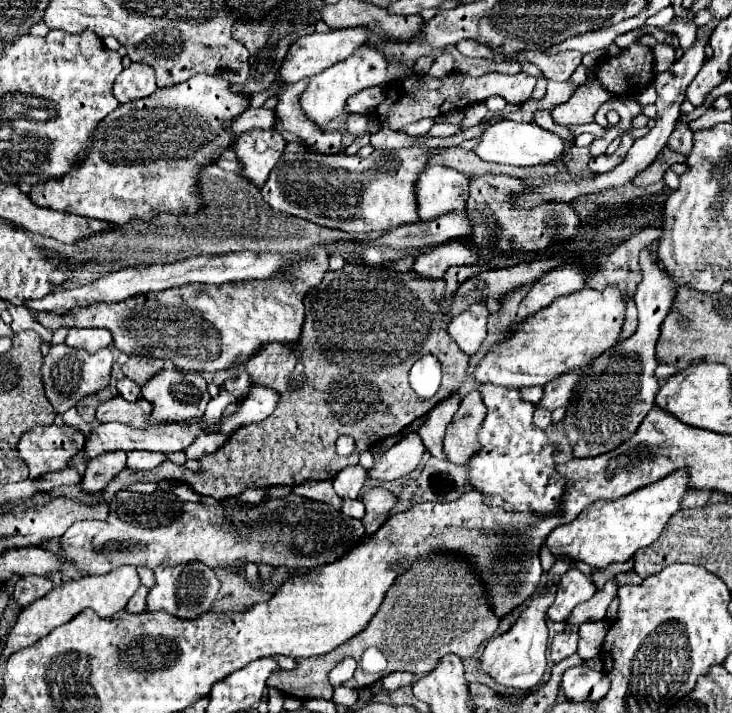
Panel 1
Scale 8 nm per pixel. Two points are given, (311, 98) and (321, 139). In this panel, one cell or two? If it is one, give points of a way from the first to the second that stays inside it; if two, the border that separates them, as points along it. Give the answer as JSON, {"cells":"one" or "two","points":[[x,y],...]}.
{"cells":"two","points":[[308,79],[307,87],[300,97],[300,107],[304,110],[304,115],[308,116],[308,119],[311,119],[318,127],[325,129]]}

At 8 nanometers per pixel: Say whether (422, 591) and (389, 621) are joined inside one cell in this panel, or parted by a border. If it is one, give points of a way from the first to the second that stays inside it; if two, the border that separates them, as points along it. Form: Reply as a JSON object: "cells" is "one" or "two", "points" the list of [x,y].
{"cells":"one","points":[[412,615]]}

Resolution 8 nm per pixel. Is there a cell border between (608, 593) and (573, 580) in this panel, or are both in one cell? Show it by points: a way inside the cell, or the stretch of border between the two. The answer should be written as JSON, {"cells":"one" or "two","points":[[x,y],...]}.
{"cells":"two","points":[[566,622],[569,614],[579,604],[591,599],[598,589]]}

